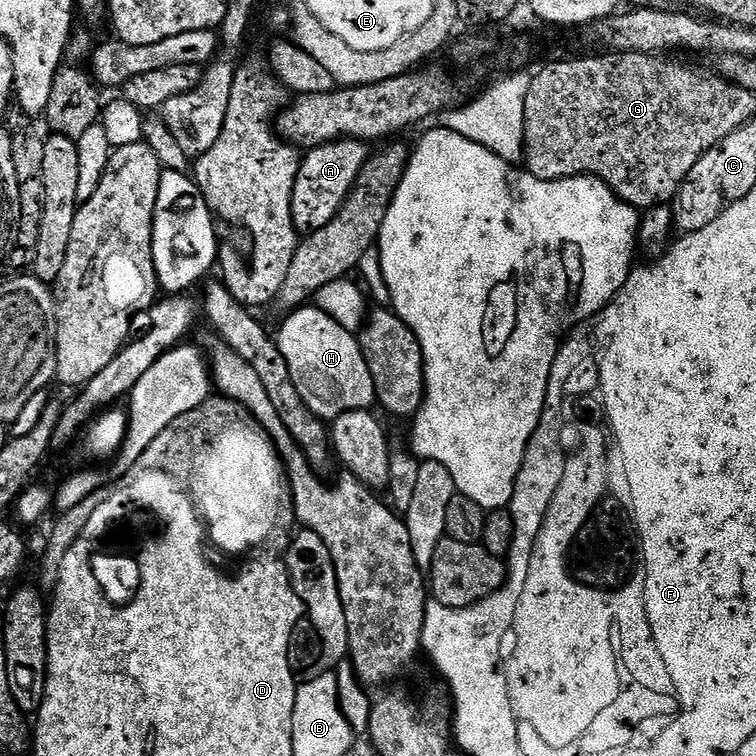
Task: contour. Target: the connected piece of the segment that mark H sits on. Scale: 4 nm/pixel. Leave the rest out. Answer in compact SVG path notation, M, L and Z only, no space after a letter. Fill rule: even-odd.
M301 306L279 325L279 332L286 332L286 350L296 358L296 366L304 368L304 376L310 384L308 388L318 388L318 398L322 408L330 400L334 408L334 418L344 412L367 409L375 399L372 381L368 379L368 367L360 353L360 341L353 333L342 330L340 326L320 308ZM302 352L302 354L300 354ZM369 403L369 404L368 404Z

